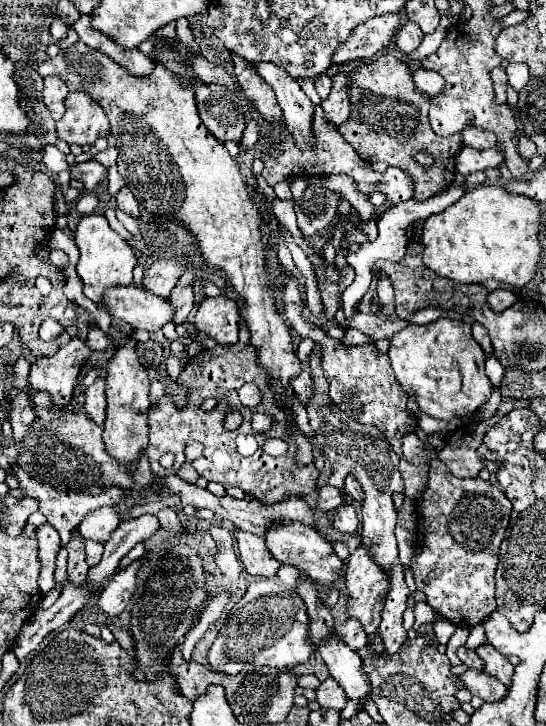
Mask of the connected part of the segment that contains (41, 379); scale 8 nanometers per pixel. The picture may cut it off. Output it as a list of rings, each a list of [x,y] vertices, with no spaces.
[[[74,337],[53,356],[37,358],[28,375],[28,397],[46,391],[52,405],[64,409],[72,401],[81,366],[89,362],[91,355],[87,341]]]

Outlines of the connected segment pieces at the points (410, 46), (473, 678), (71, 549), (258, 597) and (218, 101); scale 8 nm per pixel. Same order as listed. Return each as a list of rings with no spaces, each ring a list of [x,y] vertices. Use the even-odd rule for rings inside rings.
[[[406,21],[396,31],[396,47],[404,53],[410,53],[422,43],[422,37],[424,33],[418,29],[418,25],[414,25],[412,21]]]
[[[468,669],[464,675],[460,675],[460,681],[464,683],[464,687],[472,693],[482,697],[484,701],[500,701],[508,695],[508,687],[502,685],[500,681],[494,681],[492,677],[486,677],[484,671],[476,671],[476,669]]]
[[[80,535],[72,537],[66,549],[68,549],[68,581],[72,585],[80,585],[90,569],[84,561],[84,539]]]
[[[276,579],[250,583],[246,595],[230,609],[218,637],[208,649],[206,661],[212,671],[222,675],[238,675],[248,667],[276,667],[280,671],[294,669],[310,657],[310,641],[306,641],[306,607],[290,589],[282,589]]]
[[[198,83],[194,89],[198,115],[202,123],[208,127],[208,131],[222,143],[228,141],[240,143],[246,127],[244,119],[246,101],[242,101],[236,93],[228,91],[222,85]]]

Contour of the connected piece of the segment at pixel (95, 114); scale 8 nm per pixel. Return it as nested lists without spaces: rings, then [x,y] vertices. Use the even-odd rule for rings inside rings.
[[[68,93],[66,113],[56,123],[58,137],[68,145],[92,145],[98,137],[106,137],[110,131],[104,109],[88,93]]]

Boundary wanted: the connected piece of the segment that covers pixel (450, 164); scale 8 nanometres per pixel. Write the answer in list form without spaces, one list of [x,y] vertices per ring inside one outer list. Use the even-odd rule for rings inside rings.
[[[382,55],[380,59],[358,67],[350,77],[350,101],[352,113],[346,123],[338,127],[340,135],[356,149],[364,161],[384,161],[392,167],[406,171],[414,181],[414,199],[426,201],[436,193],[450,187],[454,181],[456,153],[462,149],[462,135],[450,139],[438,137],[428,123],[428,97],[422,93],[410,75],[406,63],[394,55]],[[414,149],[426,149],[434,157],[434,169],[418,169],[414,161]]]

